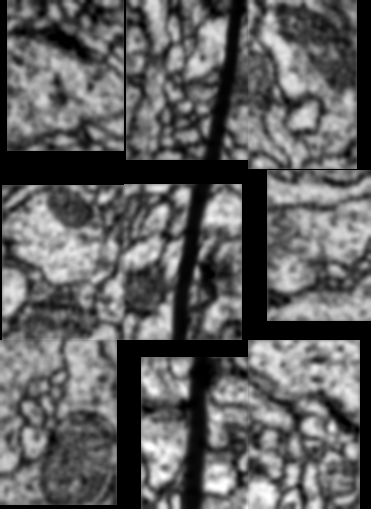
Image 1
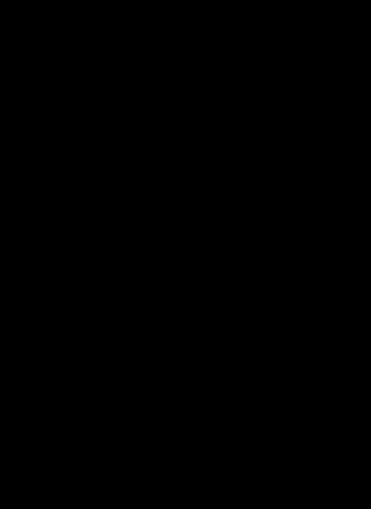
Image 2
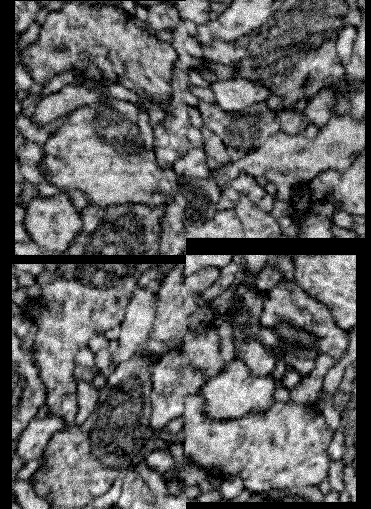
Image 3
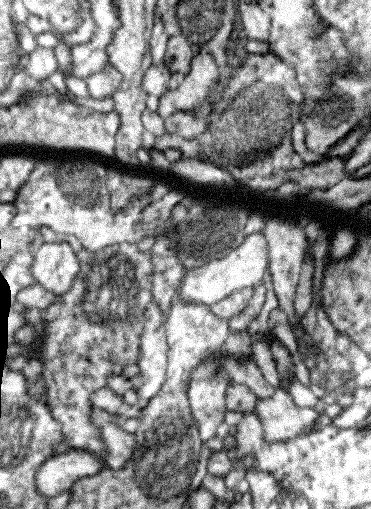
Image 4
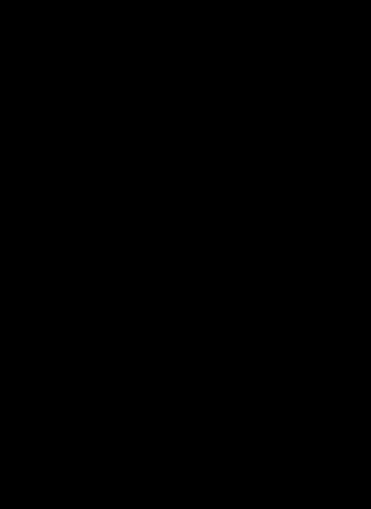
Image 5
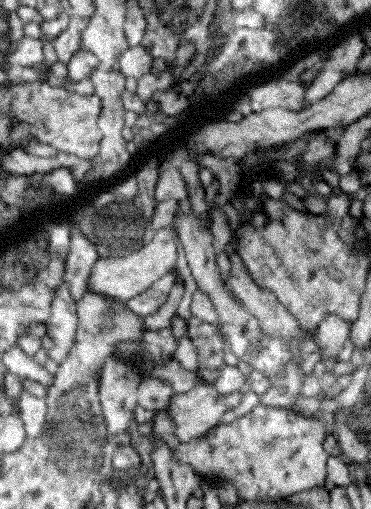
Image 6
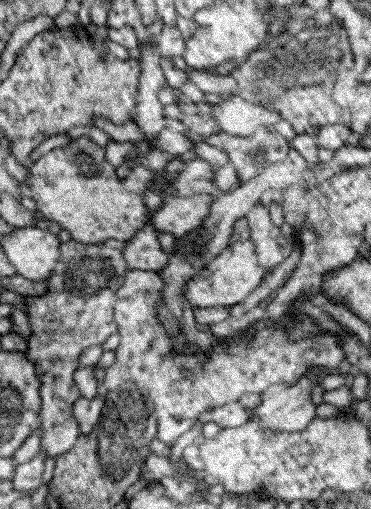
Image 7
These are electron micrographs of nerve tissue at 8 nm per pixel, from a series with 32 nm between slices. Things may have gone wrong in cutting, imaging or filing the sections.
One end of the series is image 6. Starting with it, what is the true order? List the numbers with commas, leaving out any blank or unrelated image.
6, 4, 3, 1, 7

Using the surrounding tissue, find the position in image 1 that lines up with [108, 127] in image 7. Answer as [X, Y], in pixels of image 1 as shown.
[104, 140]

